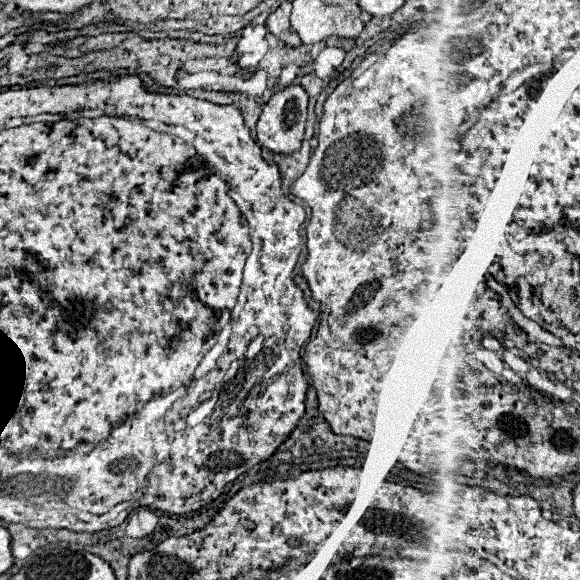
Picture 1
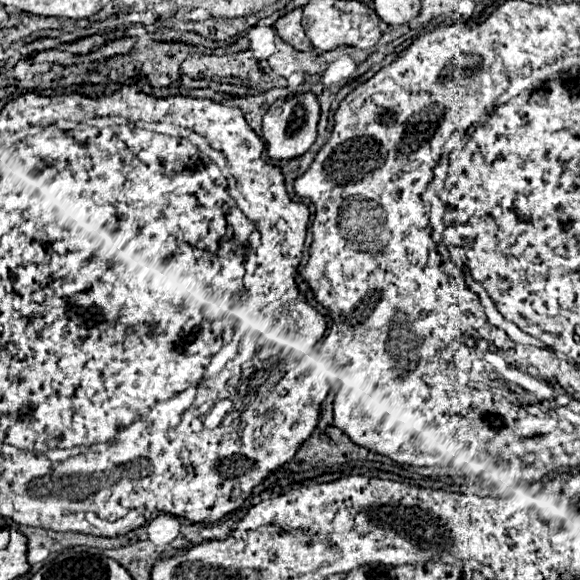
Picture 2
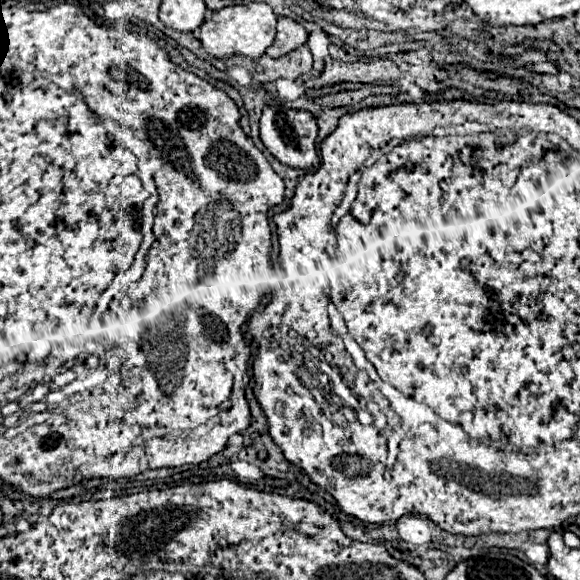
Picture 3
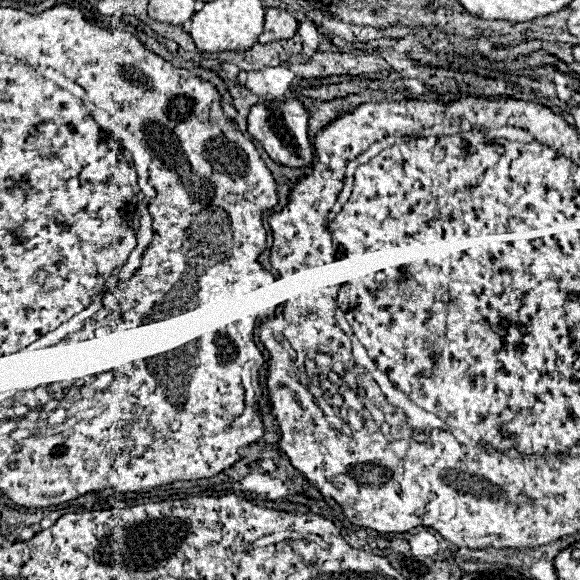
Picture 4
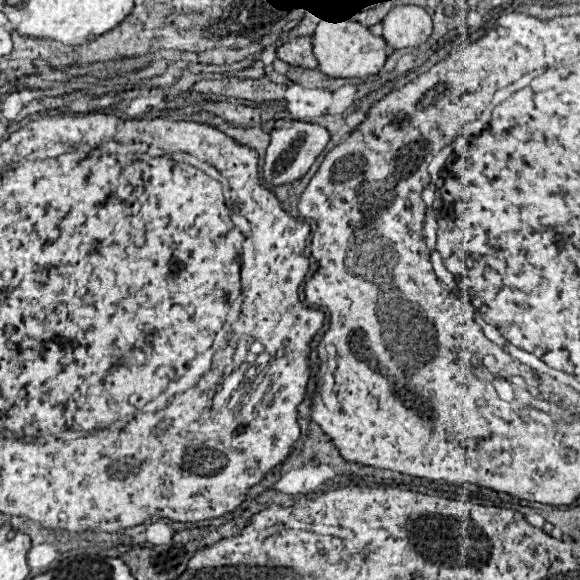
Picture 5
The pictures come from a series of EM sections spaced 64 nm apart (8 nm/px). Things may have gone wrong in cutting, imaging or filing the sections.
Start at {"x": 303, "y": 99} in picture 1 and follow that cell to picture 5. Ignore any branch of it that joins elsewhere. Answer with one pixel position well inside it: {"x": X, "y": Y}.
{"x": 294, "y": 146}

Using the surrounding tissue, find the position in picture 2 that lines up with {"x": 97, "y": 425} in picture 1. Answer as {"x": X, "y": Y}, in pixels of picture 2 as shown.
{"x": 109, "y": 425}

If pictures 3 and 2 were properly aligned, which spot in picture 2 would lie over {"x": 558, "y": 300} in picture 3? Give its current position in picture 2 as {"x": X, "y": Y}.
{"x": 20, "y": 301}

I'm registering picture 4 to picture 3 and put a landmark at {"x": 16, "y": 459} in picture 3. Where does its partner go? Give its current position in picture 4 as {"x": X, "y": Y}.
{"x": 24, "y": 466}

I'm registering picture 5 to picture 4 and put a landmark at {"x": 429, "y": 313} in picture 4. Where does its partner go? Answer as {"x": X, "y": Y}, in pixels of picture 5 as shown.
{"x": 151, "y": 305}

